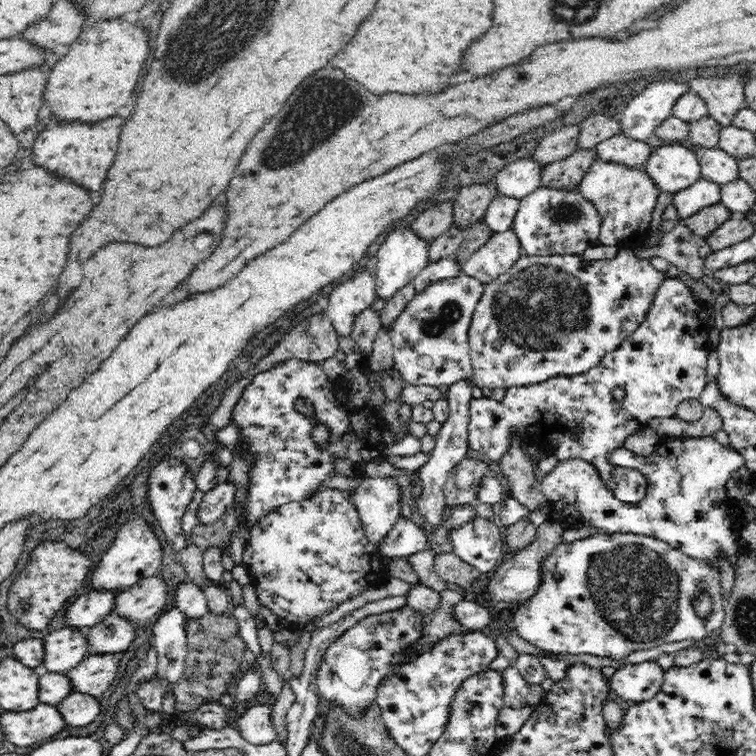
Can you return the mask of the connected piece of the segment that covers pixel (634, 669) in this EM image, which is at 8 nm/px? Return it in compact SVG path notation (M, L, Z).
M654 660L628 663L610 677L610 691L622 701L644 703L658 694L664 676L665 671Z

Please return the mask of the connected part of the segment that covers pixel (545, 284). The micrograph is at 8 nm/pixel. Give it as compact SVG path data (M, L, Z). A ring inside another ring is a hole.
M619 249L617 256L610 260L596 260L586 263L580 255L553 255L553 256L527 256L521 258L506 273L498 276L496 280L484 285L481 299L478 301L471 320L468 339L471 354L473 372L470 380L478 388L512 388L525 387L533 384L544 383L545 380L555 376L572 376L588 372L591 368L598 366L602 357L616 346L626 341L639 328L639 324L646 318L648 310L653 303L660 284L662 284L666 273L656 270L650 260L640 259L630 249Z

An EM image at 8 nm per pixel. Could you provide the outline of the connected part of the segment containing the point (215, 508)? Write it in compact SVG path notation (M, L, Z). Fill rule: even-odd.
M226 481L207 490L197 508L197 517L201 523L212 524L223 519L226 506L234 502L234 494L237 489L237 486Z

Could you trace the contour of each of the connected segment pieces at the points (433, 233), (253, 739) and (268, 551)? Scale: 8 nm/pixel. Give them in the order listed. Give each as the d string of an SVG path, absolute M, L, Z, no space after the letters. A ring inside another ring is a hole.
M442 202L426 212L422 212L414 222L412 230L418 237L425 238L426 241L434 241L438 236L445 234L453 226L454 222L454 202Z
M269 702L251 703L234 726L249 744L264 746L277 741L276 729L272 725L272 706Z
M324 489L315 492L313 496L308 500L294 501L275 508L274 512L267 513L258 520L250 531L247 545L242 557L242 566L250 573L253 582L255 582L254 588L257 596L257 600L261 606L266 606L268 610L271 610L280 618L280 625L285 622L285 625L293 625L294 627L302 625L302 623L314 617L320 617L333 608L336 608L342 602L350 598L356 597L360 592L364 590L372 589L374 586L378 586L369 577L372 572L372 554L374 554L374 560L376 560L376 548L377 545L373 545L366 536L364 530L362 530L362 521L358 518L358 514L355 514L354 503L350 503L350 499L347 498L347 491L338 489Z

